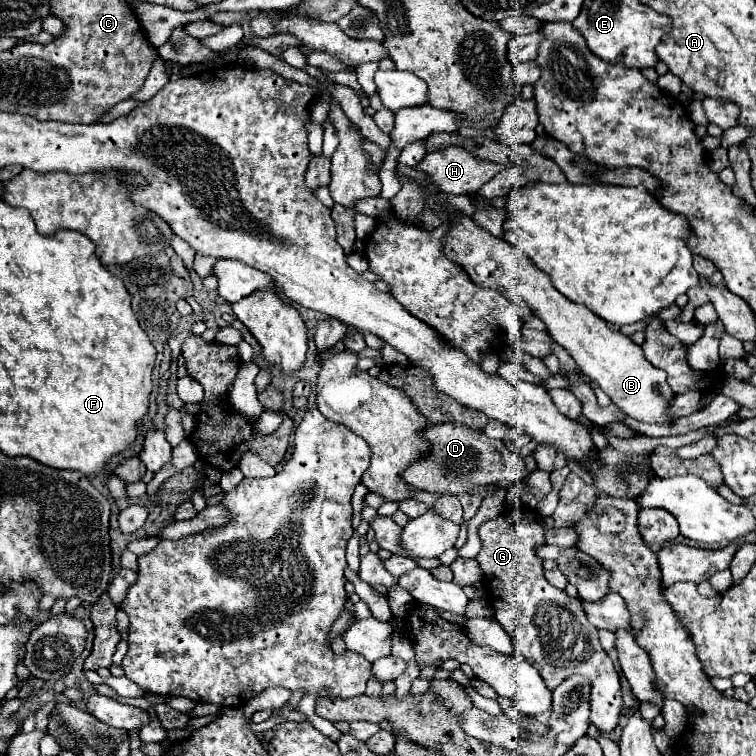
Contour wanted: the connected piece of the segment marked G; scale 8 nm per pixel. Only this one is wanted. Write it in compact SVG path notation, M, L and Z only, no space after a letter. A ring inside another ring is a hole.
M570 472L560 490L558 508L550 518L542 518L528 508L518 508L484 522L478 530L482 550L476 560L484 572L484 588L490 588L494 618L510 634L516 652L540 670L540 676L550 690L556 690L564 678L574 674L586 676L590 680L590 722L600 732L612 732L622 710L618 672L614 670L610 656L602 650L598 630L588 622L580 600L550 586L544 578L542 560L534 554L534 548L544 544L546 528L578 522L588 508L592 508L594 500L594 488L580 474Z

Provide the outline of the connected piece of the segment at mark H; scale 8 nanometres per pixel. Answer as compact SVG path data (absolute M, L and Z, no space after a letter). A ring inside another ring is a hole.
M460 146L428 152L416 170L424 172L446 194L474 194L502 170L500 164L476 158Z

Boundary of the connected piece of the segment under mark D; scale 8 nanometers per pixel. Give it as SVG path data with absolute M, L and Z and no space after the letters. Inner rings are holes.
M436 424L428 426L428 430L422 432L428 442L432 442L432 450L426 458L420 462L414 462L402 476L404 482L436 494L466 494L472 486L484 486L484 484L510 484L510 482L522 482L530 470L526 468L524 460L518 452L512 452L506 448L504 442L488 438L480 430L472 430L462 424Z

